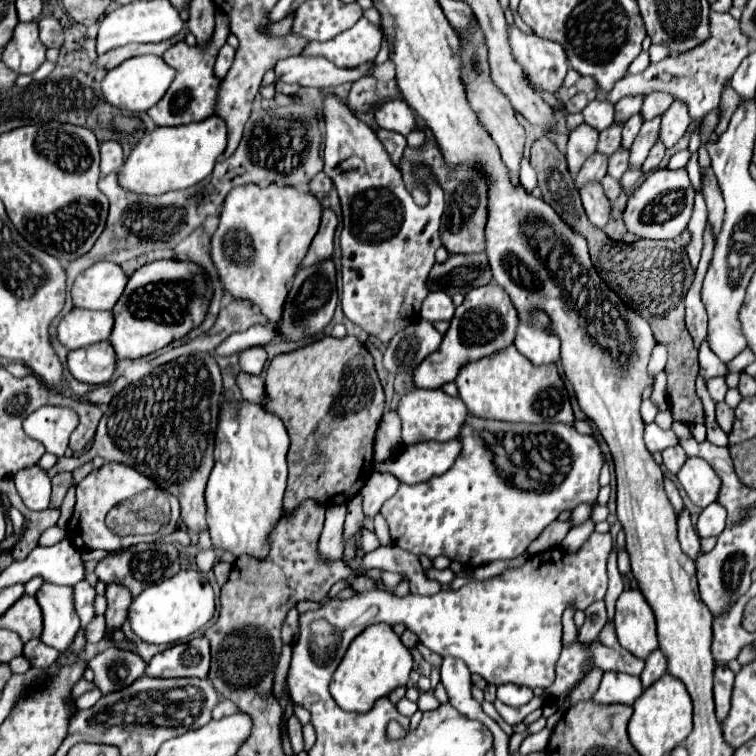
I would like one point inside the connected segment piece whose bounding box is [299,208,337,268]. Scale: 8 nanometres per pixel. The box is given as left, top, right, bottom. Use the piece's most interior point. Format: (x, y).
(322, 246)

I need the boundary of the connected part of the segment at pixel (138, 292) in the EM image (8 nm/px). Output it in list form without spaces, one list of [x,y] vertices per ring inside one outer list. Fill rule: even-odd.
[[[157,260],[141,266],[127,282],[113,312],[115,324],[109,342],[117,358],[141,358],[161,350],[173,340],[185,338],[199,326],[211,302],[211,280],[205,270],[193,262]]]

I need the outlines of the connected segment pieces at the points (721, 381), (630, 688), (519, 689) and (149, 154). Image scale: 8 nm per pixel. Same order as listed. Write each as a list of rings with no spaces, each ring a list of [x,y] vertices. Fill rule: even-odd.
[[[709,378],[709,380],[707,380],[707,388],[709,388],[709,392],[711,392],[711,398],[713,398],[715,402],[725,398],[725,392],[727,392],[725,378]]]
[[[605,672],[593,700],[597,704],[633,704],[643,692],[641,680],[623,672]]]
[[[505,684],[497,688],[497,698],[505,702],[507,706],[523,706],[533,698],[533,690],[525,686],[515,686],[515,684]]]
[[[209,116],[197,124],[185,124],[177,128],[155,128],[147,132],[139,144],[131,150],[129,158],[119,170],[119,186],[147,196],[159,196],[169,190],[183,190],[195,186],[207,178],[223,154],[227,144],[227,128],[219,116]]]

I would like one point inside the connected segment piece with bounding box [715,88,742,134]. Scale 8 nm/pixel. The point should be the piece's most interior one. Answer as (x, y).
(730, 101)

